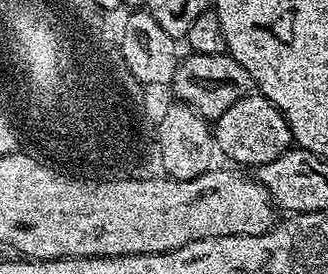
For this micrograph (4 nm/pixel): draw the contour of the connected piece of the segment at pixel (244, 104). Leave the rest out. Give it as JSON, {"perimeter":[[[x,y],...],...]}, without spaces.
{"perimeter":[[[249,94],[238,99],[218,117],[218,129],[214,132],[215,138],[218,139],[218,148],[228,159],[235,160],[238,164],[267,164],[291,147],[292,137],[285,118],[261,94]]]}

